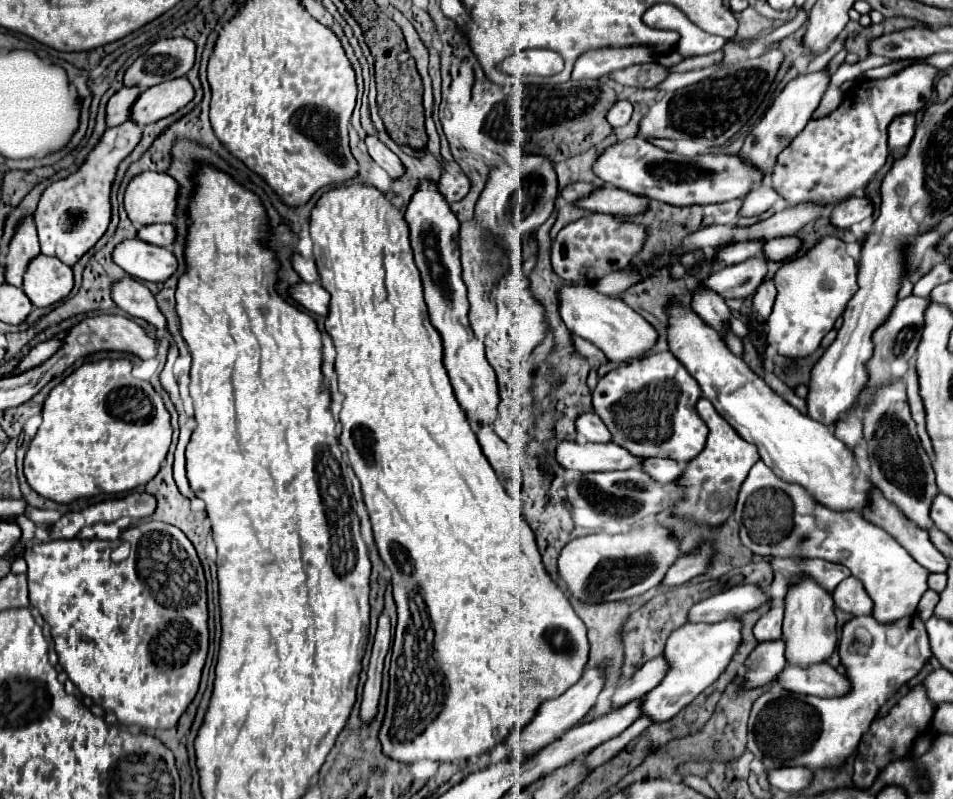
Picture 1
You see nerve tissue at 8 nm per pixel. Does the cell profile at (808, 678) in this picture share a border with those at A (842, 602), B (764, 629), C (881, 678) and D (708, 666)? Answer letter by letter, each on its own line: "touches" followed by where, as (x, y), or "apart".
A: apart
B: apart
C: touches (825, 697)
D: apart

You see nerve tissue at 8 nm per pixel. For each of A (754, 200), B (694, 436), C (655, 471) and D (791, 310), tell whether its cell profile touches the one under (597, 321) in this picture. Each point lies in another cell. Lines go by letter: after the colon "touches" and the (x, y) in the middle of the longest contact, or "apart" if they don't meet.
A: apart
B: touches (634, 361)
C: apart
D: apart

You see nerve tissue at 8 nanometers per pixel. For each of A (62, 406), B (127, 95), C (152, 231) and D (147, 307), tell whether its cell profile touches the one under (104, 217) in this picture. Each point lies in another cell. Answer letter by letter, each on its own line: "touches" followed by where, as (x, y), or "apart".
A: apart
B: touches (119, 124)
C: apart
D: apart

